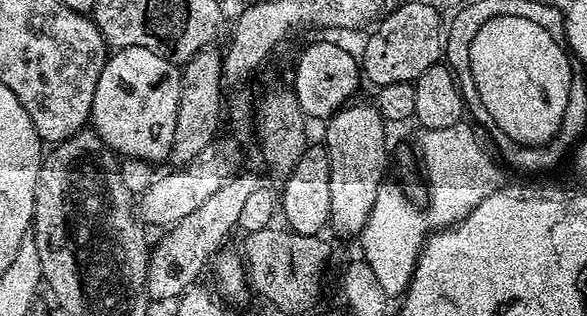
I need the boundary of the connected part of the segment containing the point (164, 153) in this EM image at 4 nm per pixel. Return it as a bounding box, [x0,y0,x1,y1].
[90,48,180,164]

